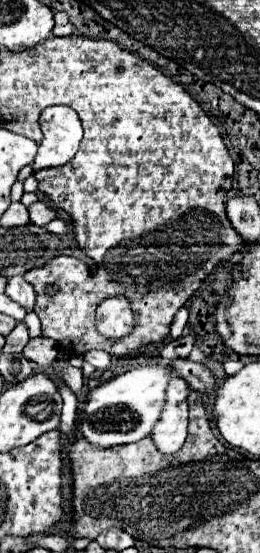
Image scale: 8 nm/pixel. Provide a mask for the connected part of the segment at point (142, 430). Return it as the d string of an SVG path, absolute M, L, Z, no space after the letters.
M158 357L152 361L152 365L140 365L92 389L80 413L78 425L80 425L82 437L90 445L100 449L134 443L134 441L140 441L142 437L148 437L150 427L154 427L162 411L166 383L170 381L170 377L172 377L172 371L168 367L168 361Z

